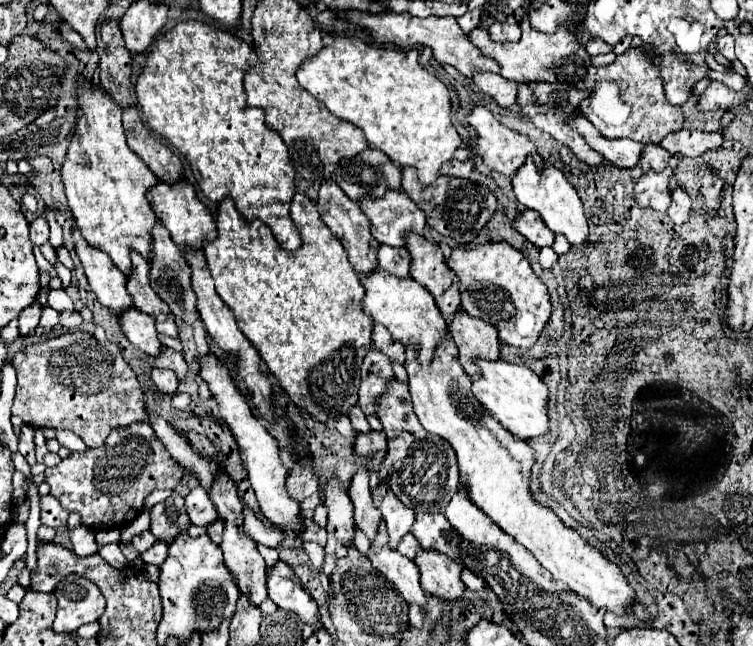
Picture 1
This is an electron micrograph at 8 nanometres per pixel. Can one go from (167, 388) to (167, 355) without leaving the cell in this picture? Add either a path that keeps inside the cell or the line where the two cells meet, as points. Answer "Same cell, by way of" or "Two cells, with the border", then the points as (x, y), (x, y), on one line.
Two cells, with the border (152, 366), (161, 369), (172, 370), (172, 372), (174, 372), (174, 374), (176, 374), (176, 376), (178, 377), (179, 381)

